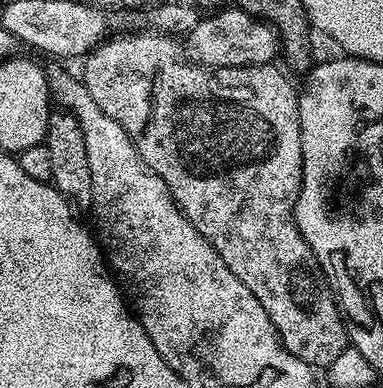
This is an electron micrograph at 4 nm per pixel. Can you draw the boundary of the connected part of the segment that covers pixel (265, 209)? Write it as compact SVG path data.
M156 30L141 31L145 32L125 32L122 36L110 35L102 40L88 56L84 57L83 79L87 86L87 94L91 94L91 98L95 98L95 106L99 106L99 110L103 110L103 114L107 114L107 118L115 118L115 122L119 122L119 126L123 126L123 130L127 130L127 134L133 139L135 150L139 150L146 166L155 174L159 174L159 178L163 178L167 190L173 195L174 202L181 209L182 214L189 219L191 226L195 226L195 230L199 230L199 234L203 234L203 238L207 238L207 242L211 242L211 246L219 254L219 258L223 258L223 262L227 262L231 274L235 274L235 278L239 278L239 282L243 282L243 286L247 286L247 290L251 290L251 294L255 294L255 298L259 298L263 310L267 310L267 314L275 326L282 346L291 354L295 354L295 358L307 362L314 369L328 369L329 364L334 362L345 348L349 347L350 342L349 333L345 330L345 317L342 316L341 308L337 305L337 297L330 277L322 270L321 263L315 258L311 246L307 246L293 213L297 205L297 195L301 189L301 175L303 174L298 89L296 87L293 89L292 82L277 69L276 63L252 64L246 68L205 68L203 65L194 64L185 58L180 60L180 56L183 56L183 48L178 41L178 45L173 41L176 39L172 35Z

